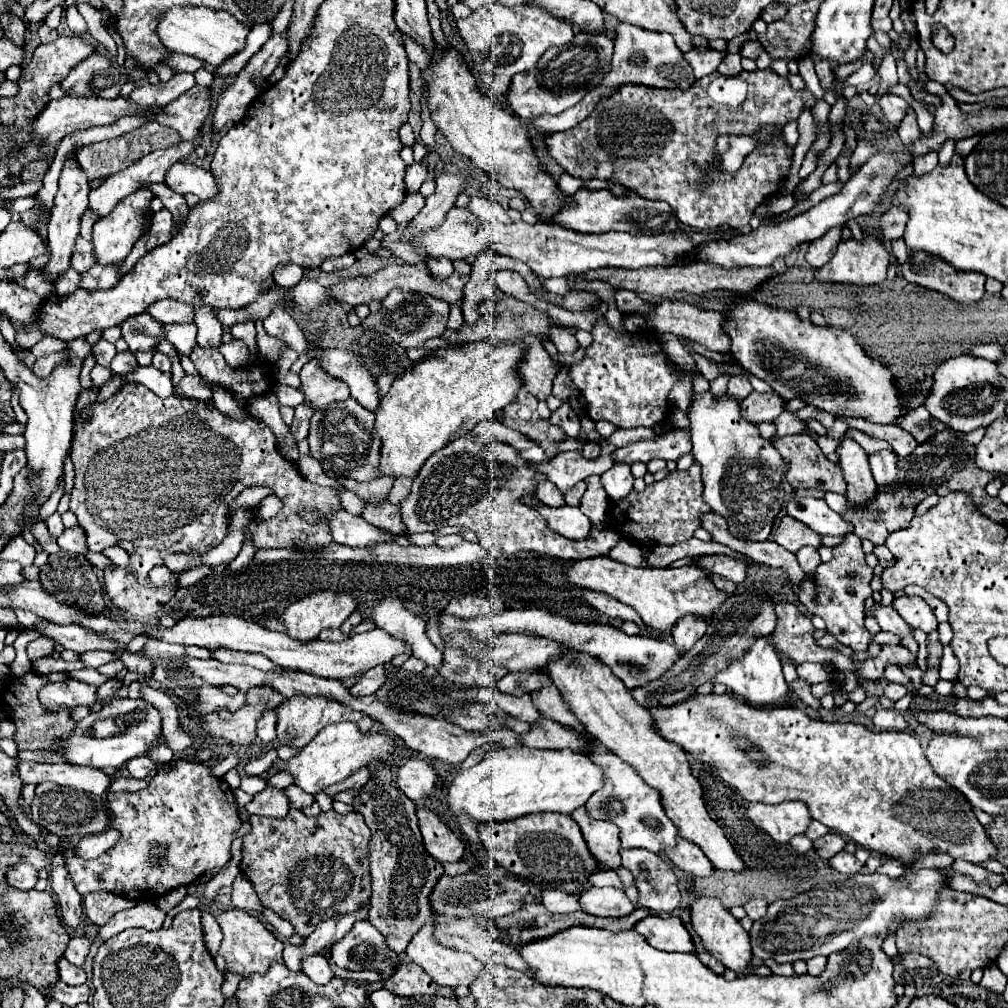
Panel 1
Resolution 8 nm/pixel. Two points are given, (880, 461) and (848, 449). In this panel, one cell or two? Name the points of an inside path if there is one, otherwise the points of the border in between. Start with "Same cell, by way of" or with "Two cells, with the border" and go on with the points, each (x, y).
Two cells, with the border (869, 455), (869, 466), (871, 467), (872, 475), (875, 479), (875, 482), (877, 483), (877, 486)

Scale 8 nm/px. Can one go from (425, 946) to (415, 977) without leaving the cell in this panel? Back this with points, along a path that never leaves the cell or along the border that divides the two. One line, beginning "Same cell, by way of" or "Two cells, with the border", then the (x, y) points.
Two cells, with the border (406, 960), (420, 965), (420, 967), (422, 967), (422, 969), (437, 984), (439, 984), (439, 986), (448, 986), (454, 990)

